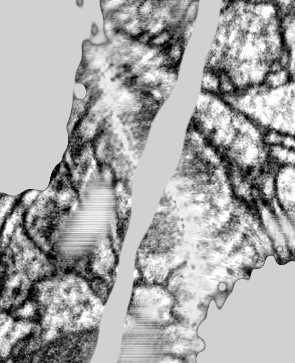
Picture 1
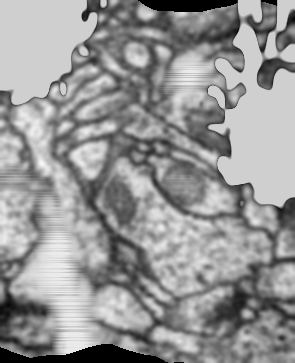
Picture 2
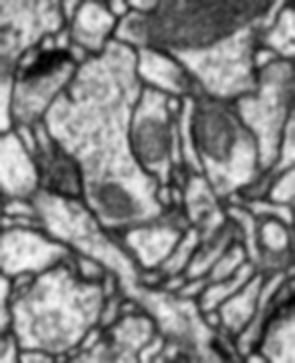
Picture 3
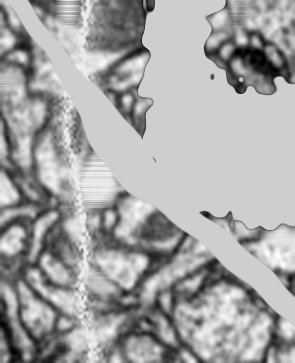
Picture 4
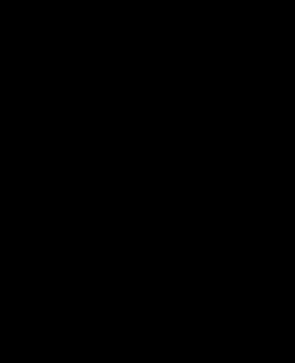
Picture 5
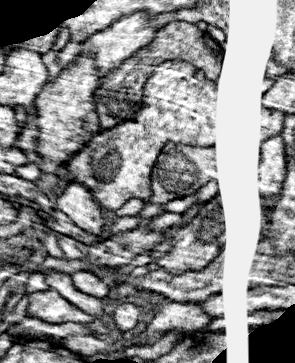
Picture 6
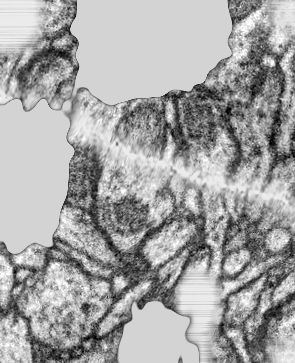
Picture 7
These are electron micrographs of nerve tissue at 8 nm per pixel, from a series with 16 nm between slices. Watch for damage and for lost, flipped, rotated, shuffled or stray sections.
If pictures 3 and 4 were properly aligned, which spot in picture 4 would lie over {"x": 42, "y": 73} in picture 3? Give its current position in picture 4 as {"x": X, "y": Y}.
{"x": 261, "y": 70}

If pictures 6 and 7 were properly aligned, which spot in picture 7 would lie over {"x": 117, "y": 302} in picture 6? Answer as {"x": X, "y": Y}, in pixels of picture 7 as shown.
{"x": 262, "y": 244}

